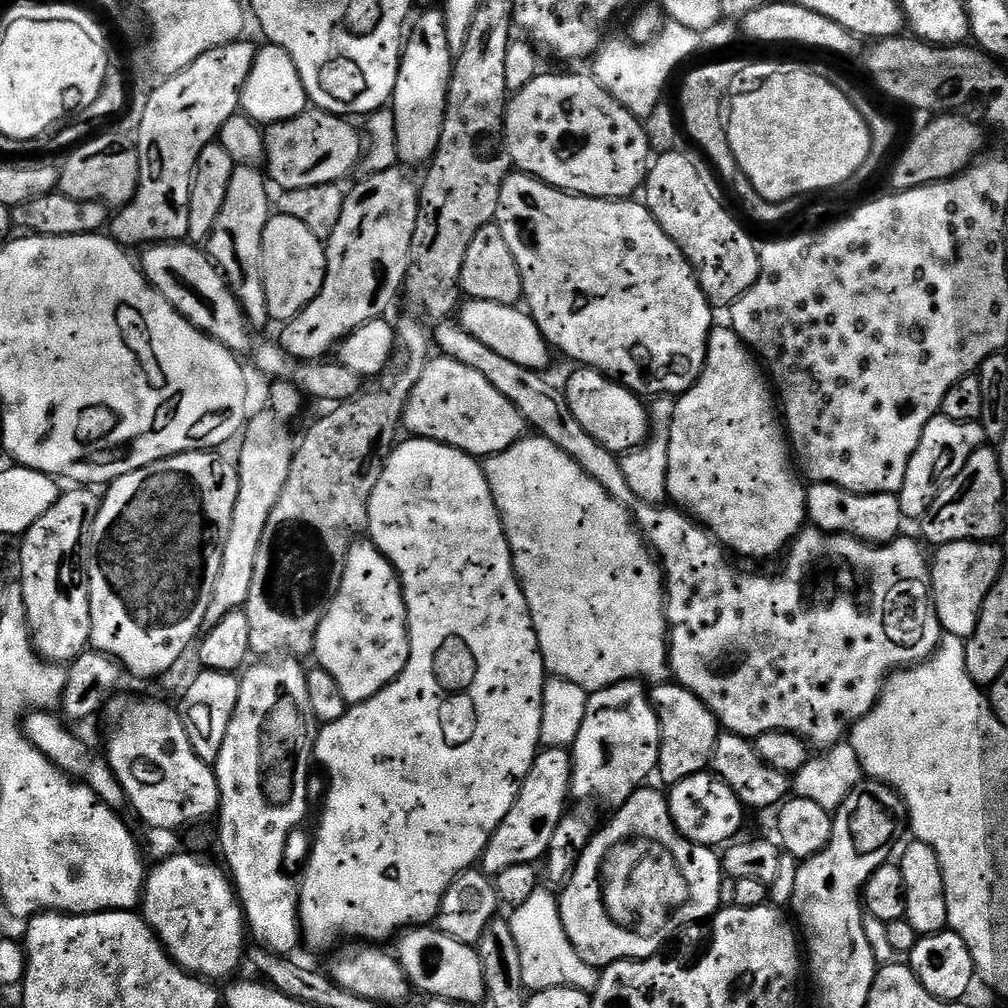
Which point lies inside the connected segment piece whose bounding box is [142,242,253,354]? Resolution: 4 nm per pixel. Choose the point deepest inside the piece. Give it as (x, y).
(182, 272)

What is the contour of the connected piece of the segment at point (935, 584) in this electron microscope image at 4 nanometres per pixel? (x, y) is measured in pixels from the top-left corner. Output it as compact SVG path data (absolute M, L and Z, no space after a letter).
M967 540L941 544L935 549L936 557L933 555L930 560L932 604L936 607L940 627L947 635L967 638L974 634L982 614L982 602L986 602L986 594L990 594L1001 570L1006 567L1000 546L996 542Z

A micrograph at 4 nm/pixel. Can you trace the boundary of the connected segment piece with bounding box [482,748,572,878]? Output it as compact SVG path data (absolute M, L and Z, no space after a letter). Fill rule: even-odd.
M544 748L537 752L536 761L530 766L522 782L518 798L514 806L510 806L510 814L502 818L498 830L494 830L486 846L482 857L484 875L494 878L510 866L543 861L550 842L554 839L554 830L558 830L558 822L562 822L564 813L569 807L571 791L572 757L569 749Z

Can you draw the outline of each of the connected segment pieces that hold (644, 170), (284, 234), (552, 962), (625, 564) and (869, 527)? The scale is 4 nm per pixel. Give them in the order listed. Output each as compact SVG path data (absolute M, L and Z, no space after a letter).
M537 74L528 85L516 90L509 99L508 111L504 114L504 137L508 143L508 153L512 163L519 171L527 172L529 176L536 177L537 180L541 180L543 184L549 184L552 188L561 188L563 192L571 192L573 196L593 196L599 200L627 200L635 197L644 187L644 182L648 178L650 161L654 156L642 120L614 99L595 78L588 74L587 76Z
M273 214L262 234L262 270L266 286L266 306L273 321L293 320L322 290L326 278L325 241L298 218Z
M544 886L536 888L529 900L511 909L507 917L510 934L514 934L514 942L518 942L518 959L522 962L524 987L529 993L551 988L577 988L591 994L600 983L600 972L582 962L582 954L574 950L562 926L559 899L555 895L551 896L547 890Z
M539 434L525 435L524 439L510 446L510 450L502 450L496 456L487 457L483 465L512 551L516 577L526 594L526 606L530 606L530 618L538 634L538 646L544 659L545 673L549 677L566 678L566 682L574 682L590 694L598 690L606 690L623 680L639 680L652 686L669 683L668 616L664 612L664 574L660 571L659 560L648 547L648 541L637 528L633 513L625 505L618 503L601 484L594 482L594 478L590 478L590 474L586 474L586 470L582 470L582 466L578 466L578 462L574 462L570 454L558 450L554 442Z
M813 483L807 493L811 527L821 528L824 532L855 536L856 539L867 540L870 544L890 544L901 535L900 527L906 524L900 497L894 492L858 494L833 484Z

